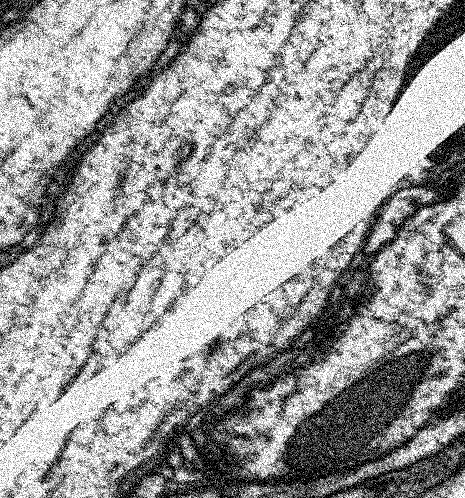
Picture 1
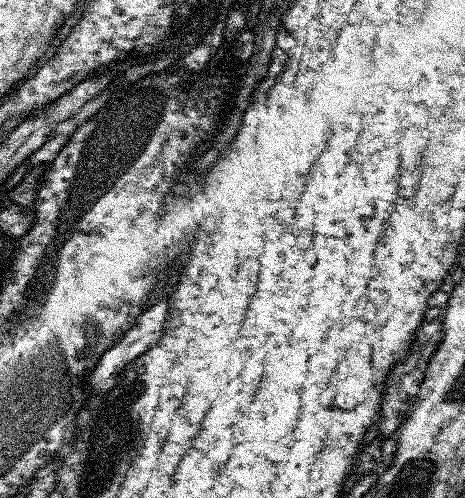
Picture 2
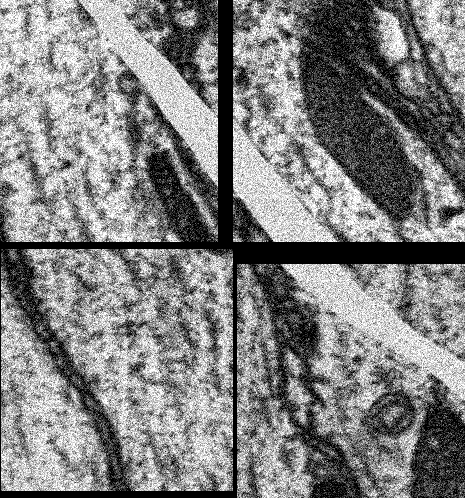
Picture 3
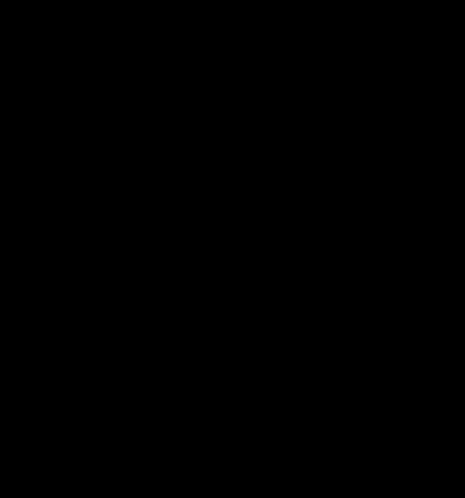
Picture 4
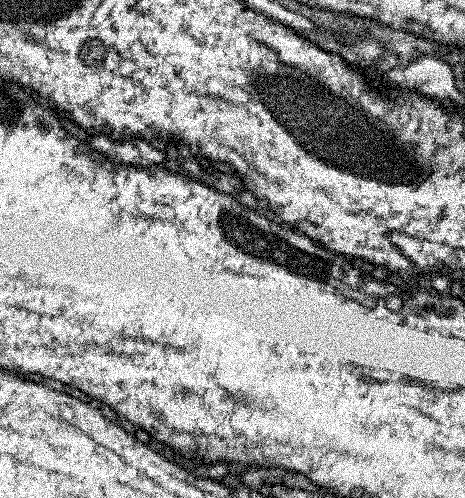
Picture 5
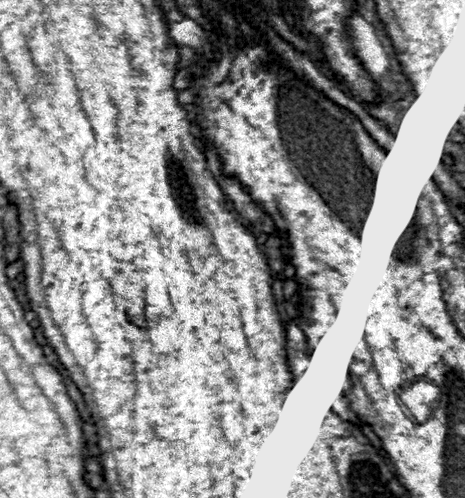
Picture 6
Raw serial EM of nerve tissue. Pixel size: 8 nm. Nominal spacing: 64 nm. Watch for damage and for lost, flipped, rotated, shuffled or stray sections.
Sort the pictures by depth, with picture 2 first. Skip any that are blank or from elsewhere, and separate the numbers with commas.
2, 1, 6, 3, 5

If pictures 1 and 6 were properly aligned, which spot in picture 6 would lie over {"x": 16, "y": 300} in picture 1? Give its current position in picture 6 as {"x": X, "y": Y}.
{"x": 10, "y": 144}

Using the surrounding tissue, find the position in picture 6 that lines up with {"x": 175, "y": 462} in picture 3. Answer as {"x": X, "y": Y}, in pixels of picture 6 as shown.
{"x": 164, "y": 453}

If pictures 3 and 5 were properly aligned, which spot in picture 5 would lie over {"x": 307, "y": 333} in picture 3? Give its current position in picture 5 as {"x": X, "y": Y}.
{"x": 172, "y": 136}

